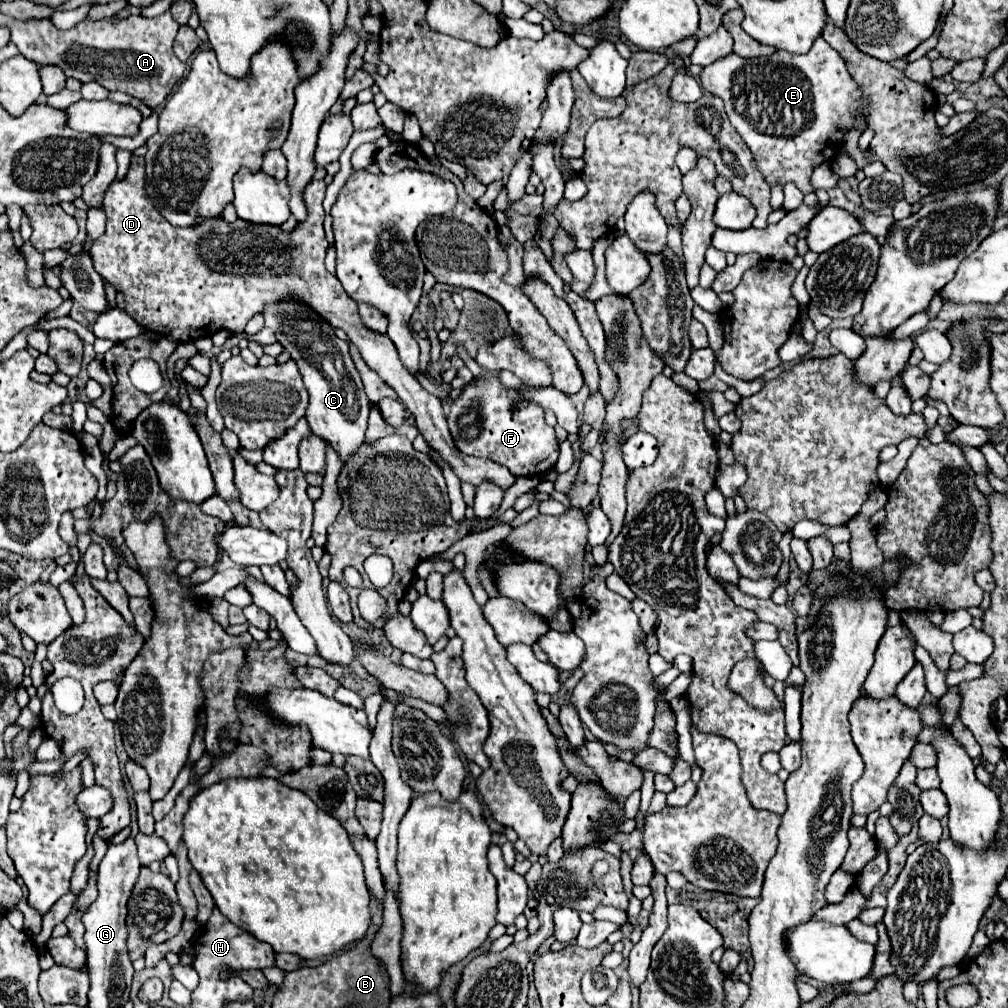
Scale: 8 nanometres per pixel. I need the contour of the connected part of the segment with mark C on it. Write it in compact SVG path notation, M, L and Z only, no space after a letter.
M287 296L267 304L263 318L265 326L277 332L277 340L289 352L291 360L297 362L297 368L303 376L303 384L309 392L305 418L311 432L329 442L345 464L347 458L353 456L355 448L363 444L369 416L369 400L363 392L363 382L351 360L347 342L337 338L333 326L299 298Z

